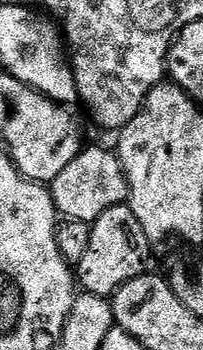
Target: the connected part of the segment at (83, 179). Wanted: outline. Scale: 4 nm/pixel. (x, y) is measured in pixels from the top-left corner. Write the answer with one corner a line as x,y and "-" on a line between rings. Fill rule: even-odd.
83,147
60,174
56,174
53,184
49,185
52,194
52,202
56,206
59,217
67,220
79,220
91,225
104,210
108,210
117,204
127,203
130,187
126,181
126,175
122,169
122,163
118,161
117,151
106,148

